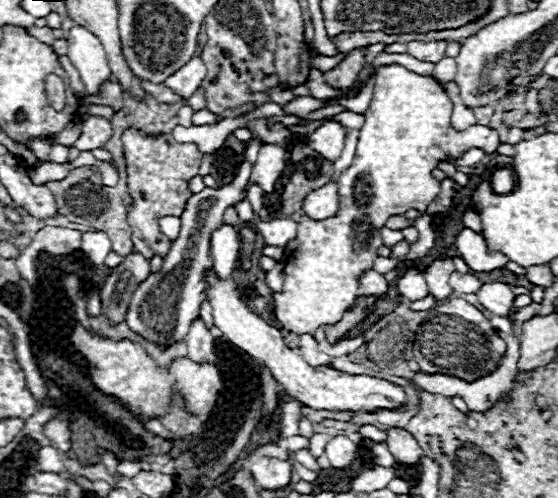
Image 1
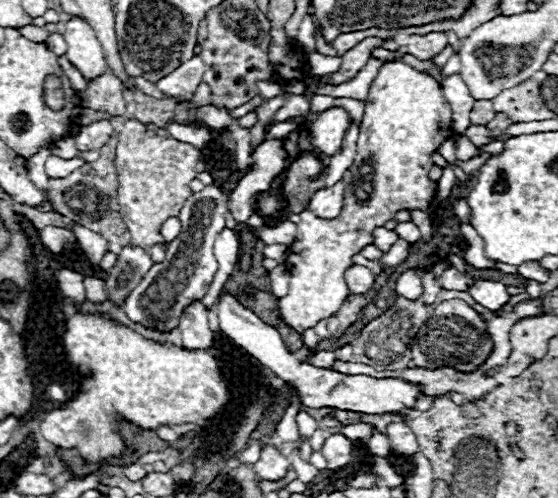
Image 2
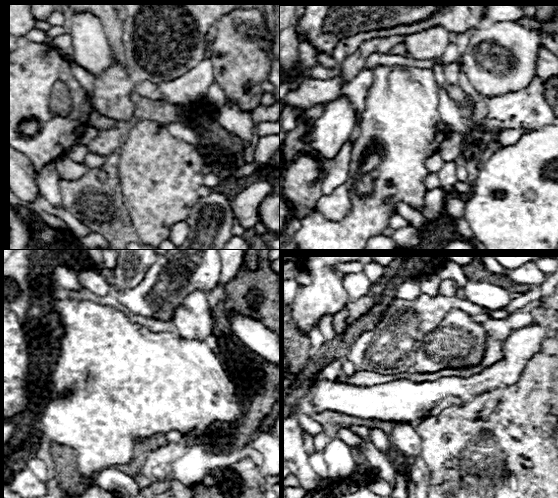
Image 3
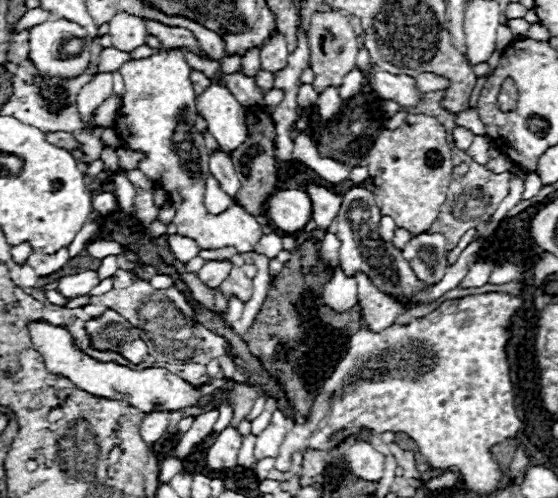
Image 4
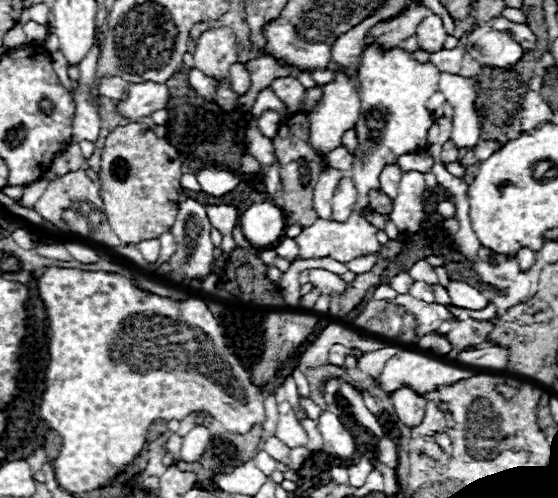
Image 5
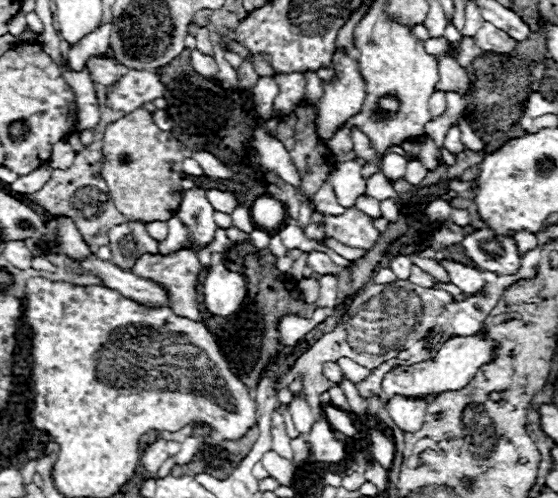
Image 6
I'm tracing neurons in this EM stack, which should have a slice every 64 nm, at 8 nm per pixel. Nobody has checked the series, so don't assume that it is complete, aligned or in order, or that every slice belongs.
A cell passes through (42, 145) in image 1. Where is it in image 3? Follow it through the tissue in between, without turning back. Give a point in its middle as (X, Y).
(48, 178)

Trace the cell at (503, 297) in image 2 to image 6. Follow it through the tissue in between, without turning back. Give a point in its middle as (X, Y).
(470, 281)

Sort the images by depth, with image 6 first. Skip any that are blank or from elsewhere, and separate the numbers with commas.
6, 5, 4, 3, 2, 1

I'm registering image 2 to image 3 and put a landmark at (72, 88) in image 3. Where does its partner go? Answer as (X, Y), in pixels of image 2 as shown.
(62, 84)

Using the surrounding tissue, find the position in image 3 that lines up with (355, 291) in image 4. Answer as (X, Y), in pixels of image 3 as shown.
(205, 291)

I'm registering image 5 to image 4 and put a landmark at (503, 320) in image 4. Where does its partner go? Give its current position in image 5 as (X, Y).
(61, 301)

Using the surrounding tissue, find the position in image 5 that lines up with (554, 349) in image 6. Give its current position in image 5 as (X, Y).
(548, 365)

